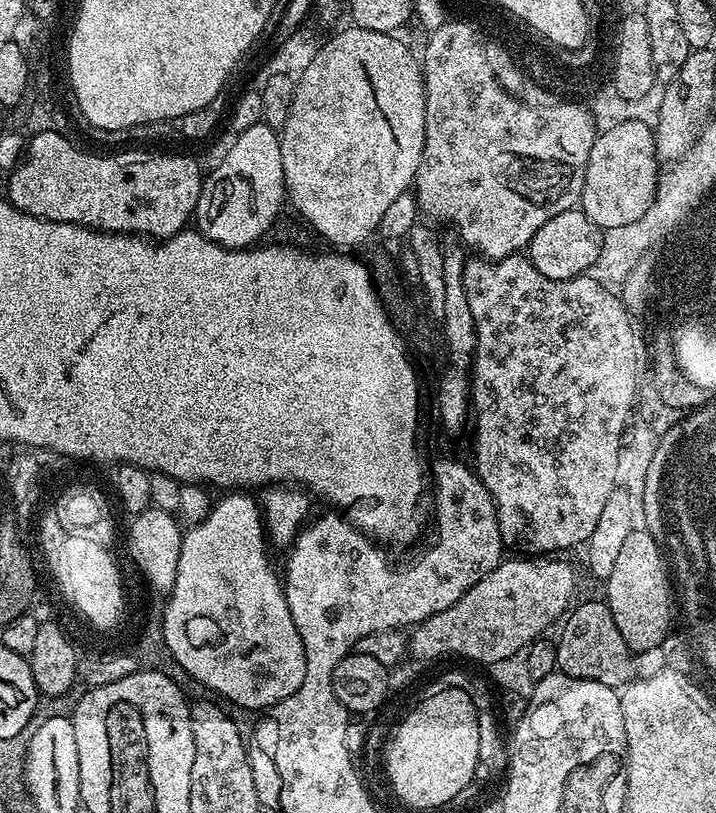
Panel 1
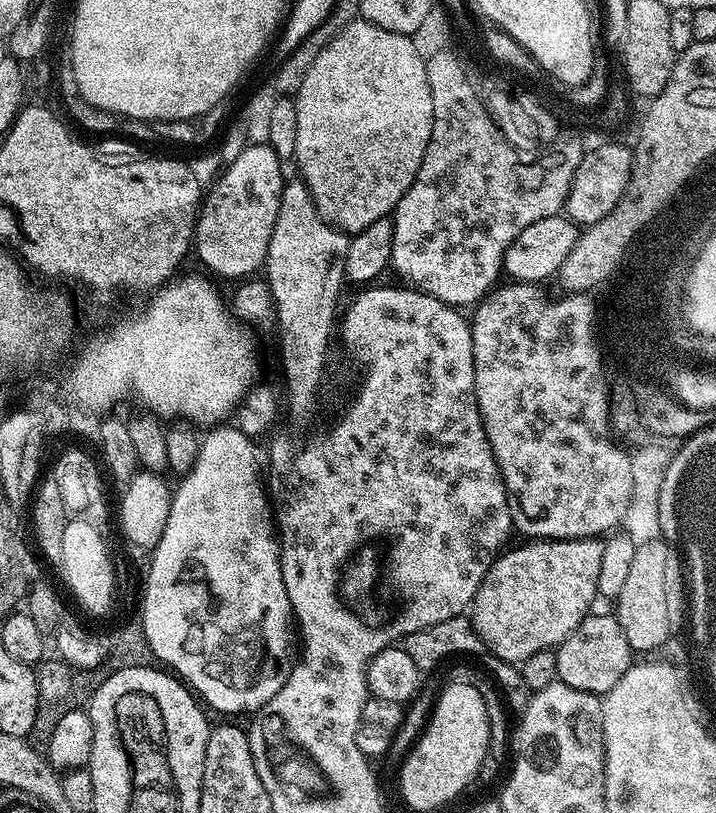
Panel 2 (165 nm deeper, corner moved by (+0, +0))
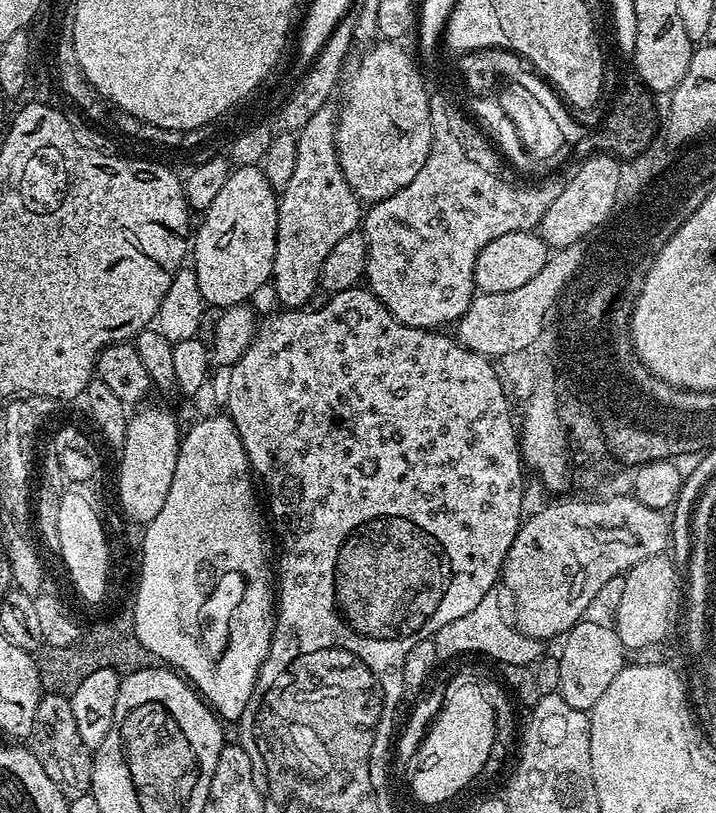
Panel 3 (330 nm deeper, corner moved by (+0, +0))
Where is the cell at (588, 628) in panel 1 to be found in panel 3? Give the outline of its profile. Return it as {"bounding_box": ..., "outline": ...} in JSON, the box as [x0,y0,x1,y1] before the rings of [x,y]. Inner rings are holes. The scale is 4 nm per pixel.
{"bounding_box":[558,618,626,712],"outline":[[[590,618],[579,620],[563,637],[562,643],[564,645],[558,651],[558,694],[566,698],[566,703],[574,706],[574,710],[588,712],[598,702],[598,698],[602,698],[610,682],[614,682],[614,678],[618,678],[618,674],[626,668],[624,643],[611,623],[599,624]]]}

